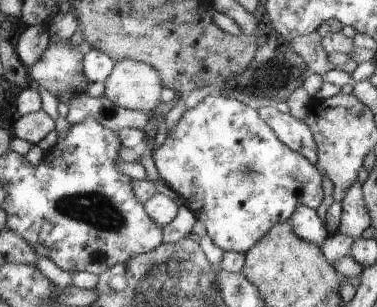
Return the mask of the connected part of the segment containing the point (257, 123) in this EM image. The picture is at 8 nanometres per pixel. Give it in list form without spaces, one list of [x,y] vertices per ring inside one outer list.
[[[210,93],[196,107],[187,110],[168,130],[166,141],[152,151],[152,158],[162,181],[204,224],[207,235],[223,252],[245,255],[272,226],[290,219],[298,205],[317,210],[324,199],[323,175],[315,165],[302,153],[283,145],[262,121],[258,110],[219,93]]]

